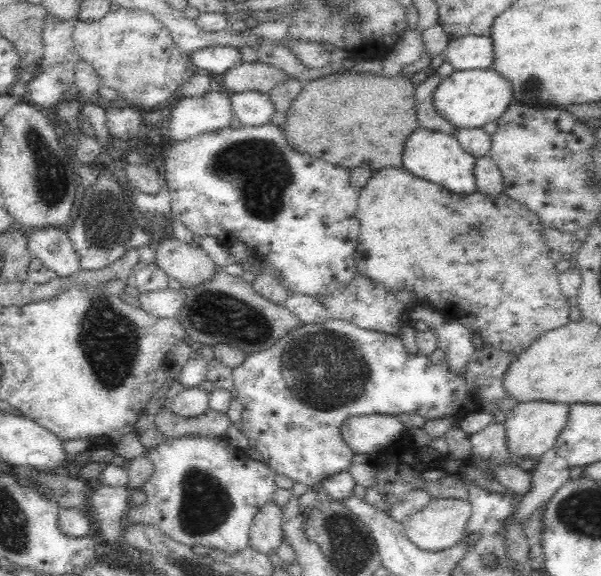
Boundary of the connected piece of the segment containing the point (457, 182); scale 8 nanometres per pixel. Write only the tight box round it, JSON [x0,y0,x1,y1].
[401,128,476,195]

